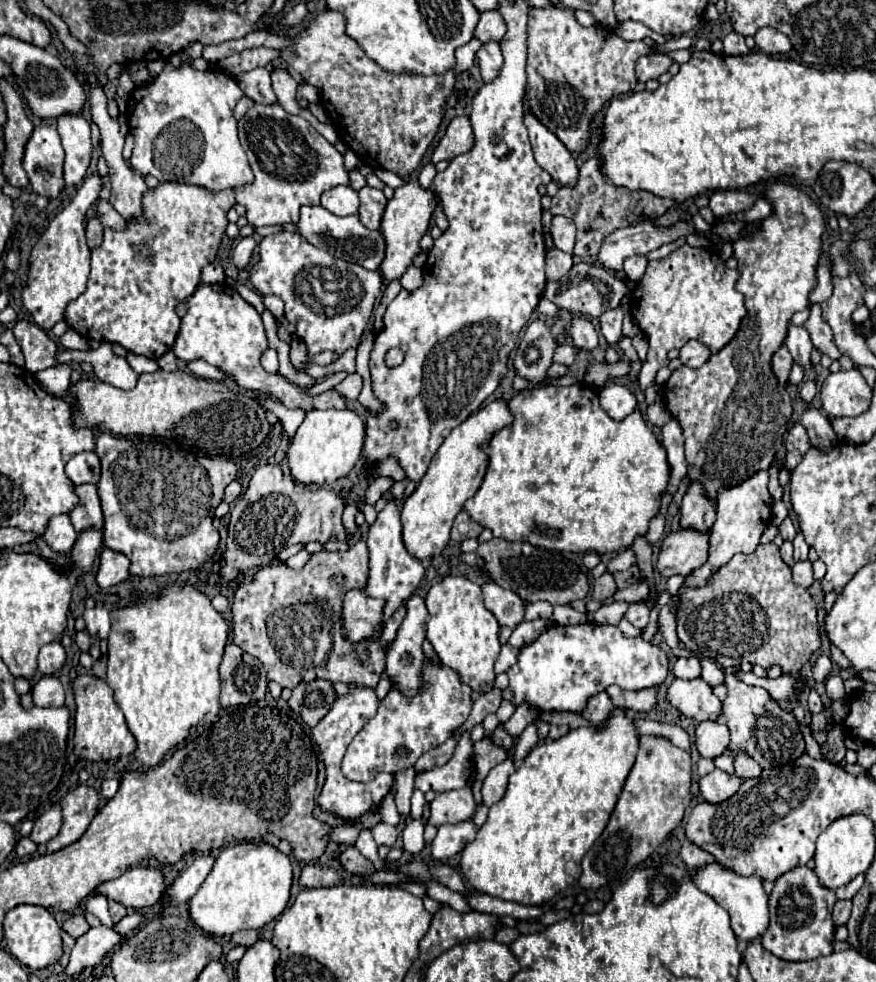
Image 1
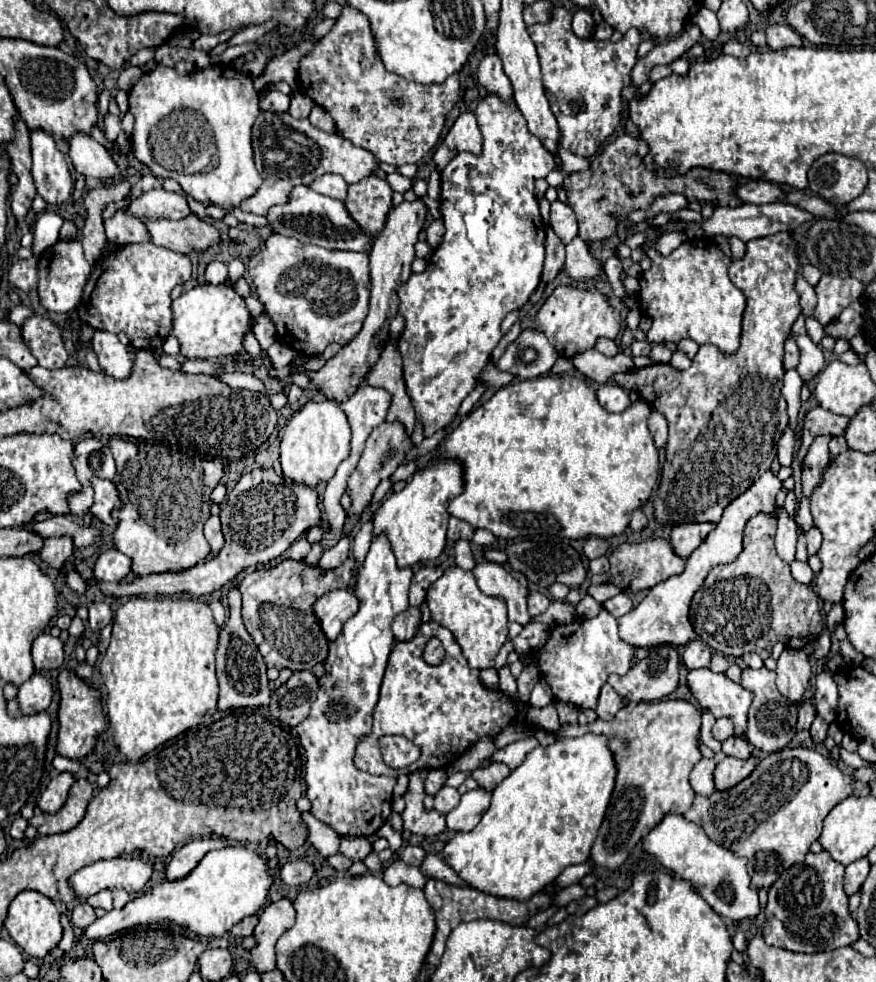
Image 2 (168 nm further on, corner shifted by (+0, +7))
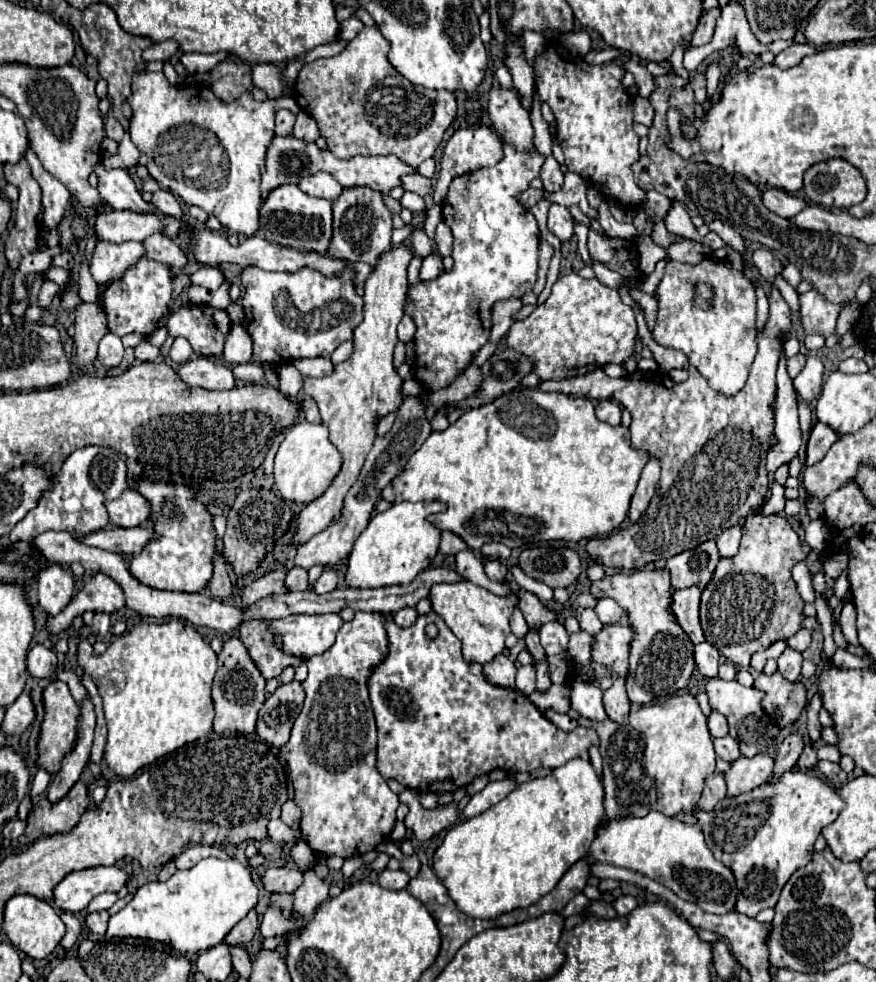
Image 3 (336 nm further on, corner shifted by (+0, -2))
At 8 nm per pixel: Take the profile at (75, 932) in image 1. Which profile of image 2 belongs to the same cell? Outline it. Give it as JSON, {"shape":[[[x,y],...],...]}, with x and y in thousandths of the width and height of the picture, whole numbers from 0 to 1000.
{"shape":[[[87,919],[82,927],[82,939],[91,945],[100,945],[110,937],[110,929],[100,919]]]}

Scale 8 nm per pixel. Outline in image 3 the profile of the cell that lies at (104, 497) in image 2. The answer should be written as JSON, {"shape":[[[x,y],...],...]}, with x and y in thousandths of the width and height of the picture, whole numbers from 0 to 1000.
{"shape":[[[144,498],[135,508],[121,512],[121,518],[126,524],[126,533],[132,537],[158,537],[169,529],[167,508],[148,498]]]}

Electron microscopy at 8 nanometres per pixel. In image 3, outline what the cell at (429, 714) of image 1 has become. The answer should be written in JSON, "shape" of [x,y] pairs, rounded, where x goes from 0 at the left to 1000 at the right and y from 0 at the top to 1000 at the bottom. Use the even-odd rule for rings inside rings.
{"shape":[[[493,622],[479,626],[475,634],[466,641],[454,638],[447,630],[441,634],[445,663],[443,669],[427,681],[420,691],[422,714],[432,738],[432,787],[443,795],[452,793],[457,799],[473,805],[521,805],[532,801],[546,789],[559,787],[564,783],[575,783],[580,787],[610,785],[610,783],[635,783],[646,779],[655,771],[671,773],[671,761],[683,757],[680,744],[660,740],[653,746],[644,746],[630,738],[600,708],[587,702],[573,702],[559,698],[550,687],[546,675],[534,677],[527,669],[525,651],[509,638],[509,634]],[[495,634],[500,638],[500,649],[489,651],[484,638]]]}

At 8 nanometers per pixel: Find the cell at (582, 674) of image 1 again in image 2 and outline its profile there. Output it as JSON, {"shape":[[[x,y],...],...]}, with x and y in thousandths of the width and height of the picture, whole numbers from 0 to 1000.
{"shape":[[[687,621],[683,627],[678,629],[660,629],[653,635],[646,637],[635,637],[626,650],[626,654],[610,666],[614,672],[614,682],[616,686],[626,692],[626,697],[630,699],[632,705],[632,713],[644,713],[644,715],[653,715],[658,721],[680,721],[683,717],[683,707],[685,701],[692,697],[692,690],[703,684],[703,686],[715,686],[721,680],[721,666],[726,664],[724,658],[715,658],[715,654],[710,654],[705,650],[705,635],[703,629],[699,625],[694,625],[692,621]]]}

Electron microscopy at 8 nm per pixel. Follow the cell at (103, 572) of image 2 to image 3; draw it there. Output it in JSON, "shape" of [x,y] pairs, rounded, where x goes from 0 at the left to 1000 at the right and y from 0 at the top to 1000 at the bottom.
{"shape":[[[110,584],[96,596],[96,600],[78,614],[78,618],[55,632],[55,643],[68,645],[78,641],[82,630],[98,622],[130,624],[137,622],[139,618],[142,618],[142,602],[137,600],[137,596],[121,584]]]}

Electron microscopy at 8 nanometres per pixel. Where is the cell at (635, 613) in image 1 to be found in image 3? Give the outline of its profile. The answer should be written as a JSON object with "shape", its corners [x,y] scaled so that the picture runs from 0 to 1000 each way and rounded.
{"shape":[[[685,610],[683,616],[678,618],[683,630],[689,634],[689,636],[699,636],[699,634],[705,634],[712,626],[712,620],[701,612],[701,610]]]}

